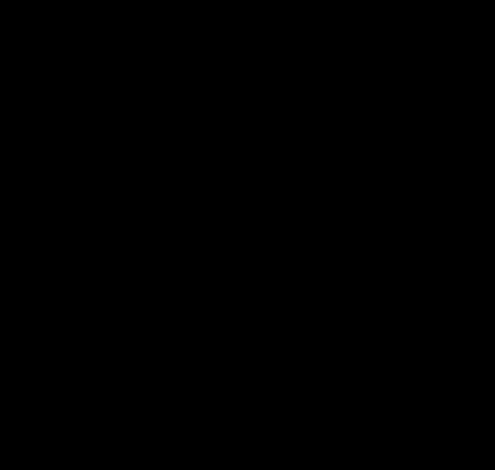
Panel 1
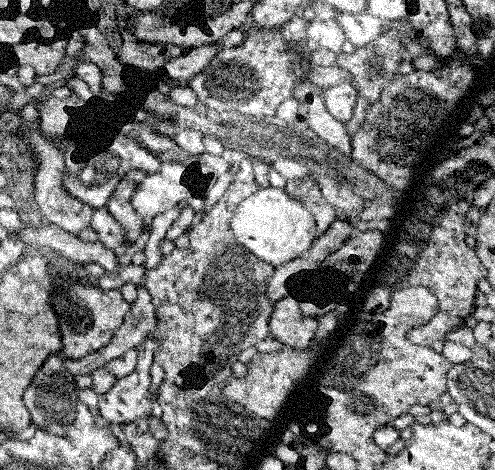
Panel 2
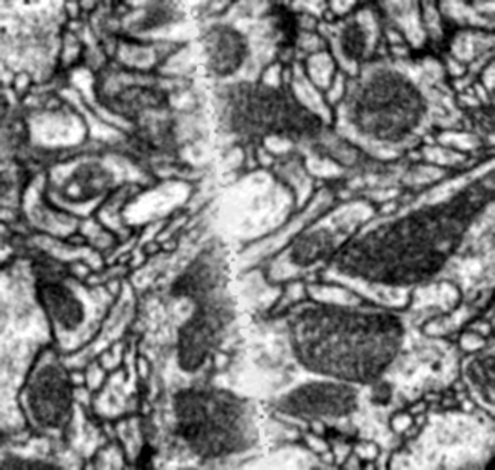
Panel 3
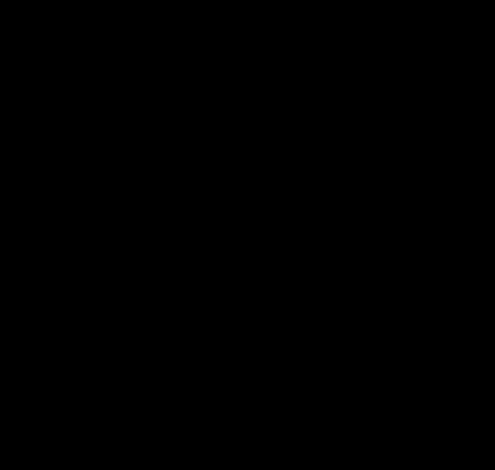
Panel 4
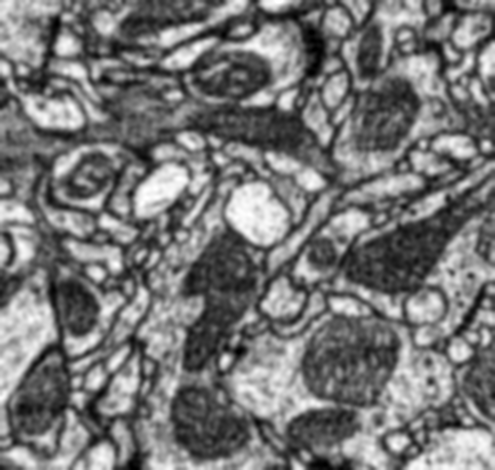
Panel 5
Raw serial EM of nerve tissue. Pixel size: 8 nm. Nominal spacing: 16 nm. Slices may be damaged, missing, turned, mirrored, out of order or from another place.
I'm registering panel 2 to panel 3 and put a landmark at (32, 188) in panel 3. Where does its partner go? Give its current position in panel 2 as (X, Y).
(48, 174)

